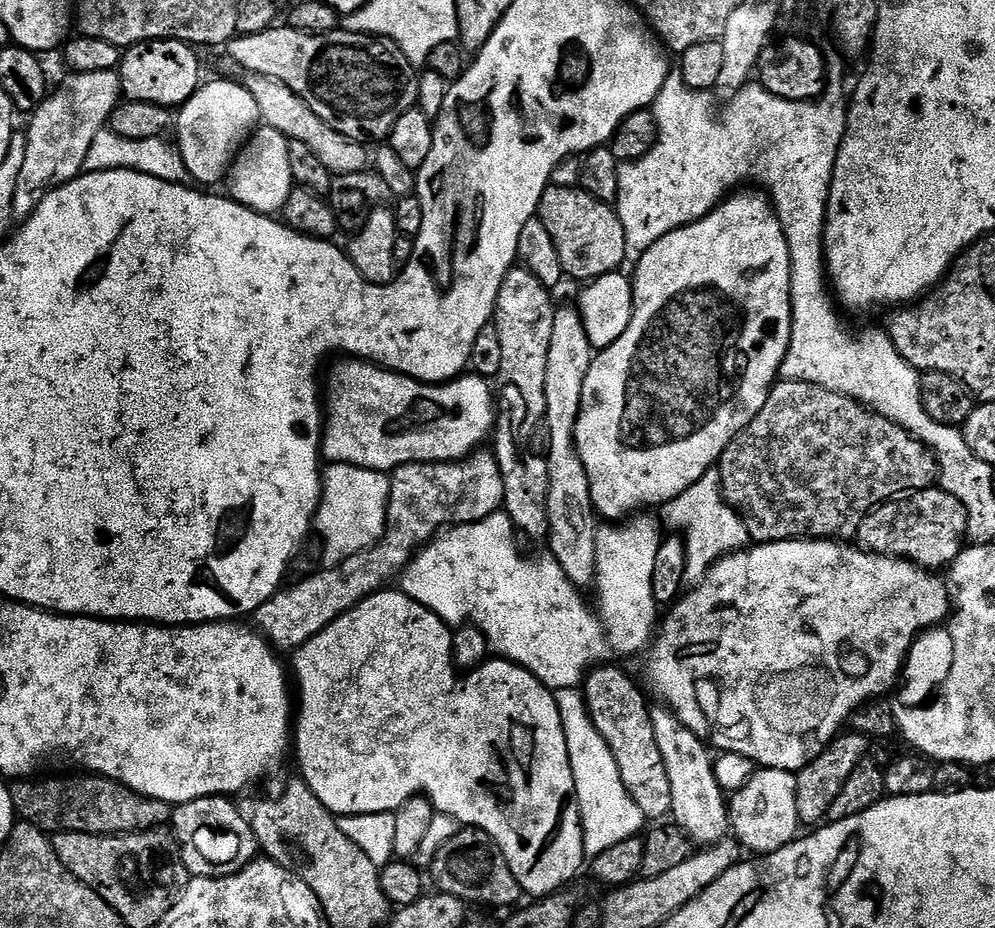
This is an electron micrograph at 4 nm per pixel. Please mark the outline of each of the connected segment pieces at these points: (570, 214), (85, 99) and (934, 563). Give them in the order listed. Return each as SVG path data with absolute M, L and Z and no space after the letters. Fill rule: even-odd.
M579 186L547 188L540 199L538 219L546 230L550 230L550 238L554 238L554 247L558 250L558 258L562 258L565 277L572 279L573 276L576 280L591 282L617 271L620 263L628 260L626 230L615 207L604 204Z
M94 70L93 72L72 72L61 82L55 85L54 91L37 106L36 111L31 113L28 124L28 132L26 131L26 139L24 141L24 157L22 158L22 174L18 174L18 190L14 192L14 210L13 217L17 221L23 222L34 214L34 210L38 206L38 202L42 202L42 198L46 198L48 192L52 192L58 186L62 186L66 182L70 182L76 176L81 175L85 171L88 162L88 151L90 146L94 146L94 138L98 138L98 134L105 131L106 125L111 121L112 111L122 103L122 93L120 90L120 74L116 70Z
M939 486L910 492L880 504L862 518L858 540L869 552L910 560L921 568L940 570L960 557L966 544L966 510L958 498Z

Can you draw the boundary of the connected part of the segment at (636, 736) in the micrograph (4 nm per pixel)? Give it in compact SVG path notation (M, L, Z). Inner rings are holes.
M597 666L588 673L582 691L588 703L588 713L606 746L610 746L610 754L614 754L614 762L618 762L618 774L622 774L622 786L634 798L634 806L642 810L645 821L660 822L672 815L672 799L670 798L670 774L666 774L666 762L662 762L662 753L658 750L658 742L654 738L654 722L652 708L644 701L640 688L620 668L613 666Z

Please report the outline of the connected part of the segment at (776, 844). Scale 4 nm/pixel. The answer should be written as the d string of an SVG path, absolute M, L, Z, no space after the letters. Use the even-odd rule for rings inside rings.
M760 768L742 790L731 793L728 818L731 835L740 841L741 849L748 851L749 848L752 854L782 850L797 839L802 828L798 818L795 775L786 770Z

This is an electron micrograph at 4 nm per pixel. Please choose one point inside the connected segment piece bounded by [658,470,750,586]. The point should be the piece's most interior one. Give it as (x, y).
(710, 528)

